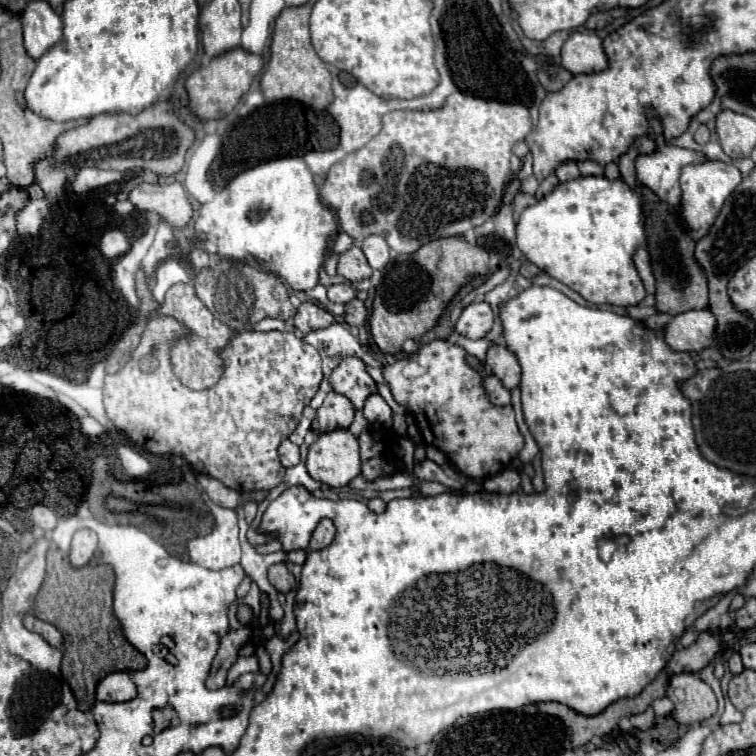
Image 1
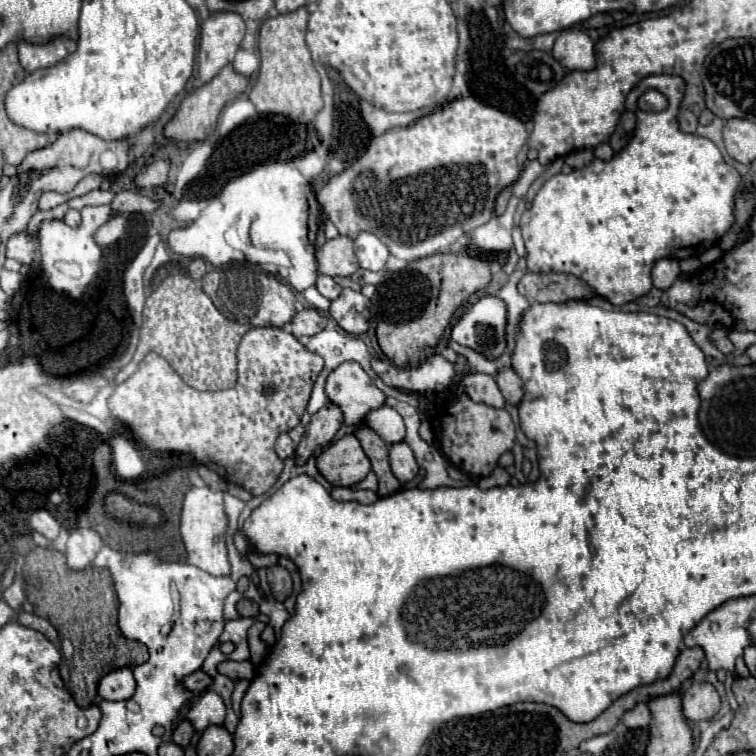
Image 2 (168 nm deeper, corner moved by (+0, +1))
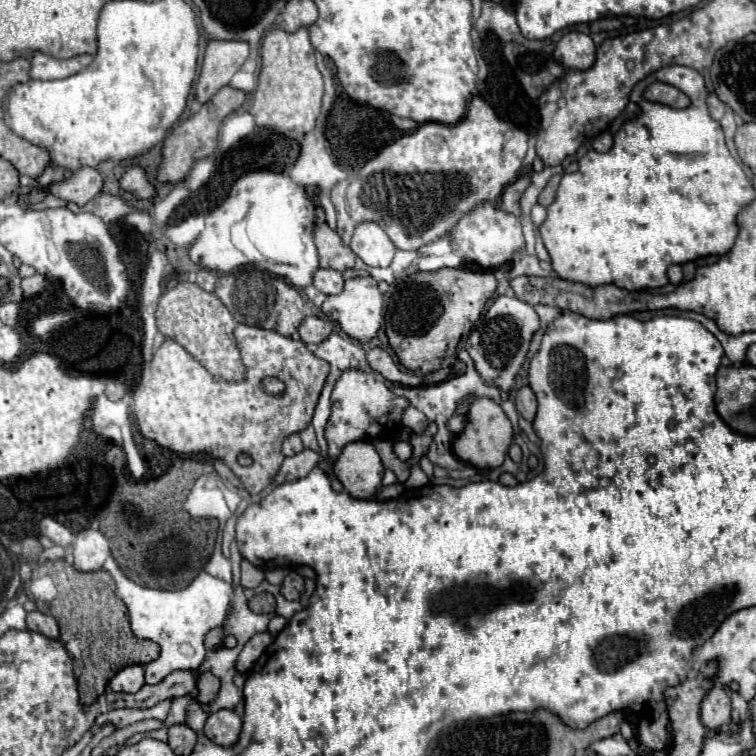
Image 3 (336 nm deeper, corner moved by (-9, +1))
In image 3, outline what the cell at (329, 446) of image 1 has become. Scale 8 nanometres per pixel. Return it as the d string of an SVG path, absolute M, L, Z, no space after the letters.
M351 442L333 464L333 472L353 498L375 498L383 478L383 464L371 442Z

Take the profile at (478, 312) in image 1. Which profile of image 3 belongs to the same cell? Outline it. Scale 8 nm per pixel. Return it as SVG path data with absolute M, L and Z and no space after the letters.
M497 296L495 302L489 306L489 310L483 314L481 322L471 330L465 344L467 352L475 360L475 368L481 374L481 378L509 392L515 386L515 374L519 372L525 360L531 336L537 328L539 328L539 316L535 314L531 304L519 298Z

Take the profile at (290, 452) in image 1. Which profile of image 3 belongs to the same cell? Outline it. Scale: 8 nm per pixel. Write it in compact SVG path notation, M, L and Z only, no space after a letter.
M291 434L291 436L287 436L283 440L283 454L285 456L293 456L293 454L297 454L301 450L303 450L303 442L301 442L299 434Z

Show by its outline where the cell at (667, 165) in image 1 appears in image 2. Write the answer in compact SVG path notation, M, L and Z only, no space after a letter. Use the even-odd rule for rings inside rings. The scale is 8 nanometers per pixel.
M652 74L652 76L646 76L638 82L638 86L632 88L632 92L628 94L626 98L626 108L634 108L636 112L636 118L638 118L638 126L636 126L636 132L634 132L634 138L618 152L614 154L608 162L602 162L600 158L594 158L588 166L584 168L574 168L570 174L556 174L552 176L542 188L540 192L536 194L530 210L526 210L522 214L522 220L520 220L520 230L522 230L522 238L524 238L524 244L526 244L526 260L528 260L528 270L530 272L542 272L542 274L550 274L550 272L566 272L566 274L572 274L572 276L578 276L582 280L586 280L594 292L606 300L610 300L612 304L620 306L620 304L626 304L626 302L632 302L640 296L644 296L646 292L650 292L652 288L652 280L650 280L650 272L652 272L652 266L656 260L660 258L676 258L676 260L682 260L682 258L690 258L690 256L700 256L702 252L710 250L734 224L734 198L736 198L736 190L738 190L738 184L740 184L740 174L734 170L734 166L726 164L720 150L716 148L716 144L708 138L702 138L698 134L686 134L680 130L678 122L676 122L676 114L678 114L678 108L680 108L680 102L684 98L684 90L686 90L686 84L684 84L684 78L680 76L670 76L670 74ZM648 88L656 88L660 90L668 100L668 108L662 110L662 112L642 112L636 108L636 100L642 96L642 94L634 94L634 90L648 90Z

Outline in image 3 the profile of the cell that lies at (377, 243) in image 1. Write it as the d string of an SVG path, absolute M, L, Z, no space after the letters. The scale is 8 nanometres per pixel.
M361 222L355 228L351 248L367 266L385 268L391 264L391 260L395 256L393 242L383 232L383 228L377 226L375 222Z

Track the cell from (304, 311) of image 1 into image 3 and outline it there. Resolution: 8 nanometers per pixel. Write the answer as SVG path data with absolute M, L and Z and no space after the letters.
M307 316L301 326L299 326L299 336L301 340L311 346L323 342L331 332L333 332L333 320L329 318L319 318L319 316Z

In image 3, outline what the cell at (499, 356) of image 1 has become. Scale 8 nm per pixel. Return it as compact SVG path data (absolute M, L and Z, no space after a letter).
M523 386L519 388L517 392L517 398L515 398L515 404L517 404L517 410L519 414L525 418L525 420L533 420L535 418L535 412L537 412L537 400L535 400L535 394L529 386Z

